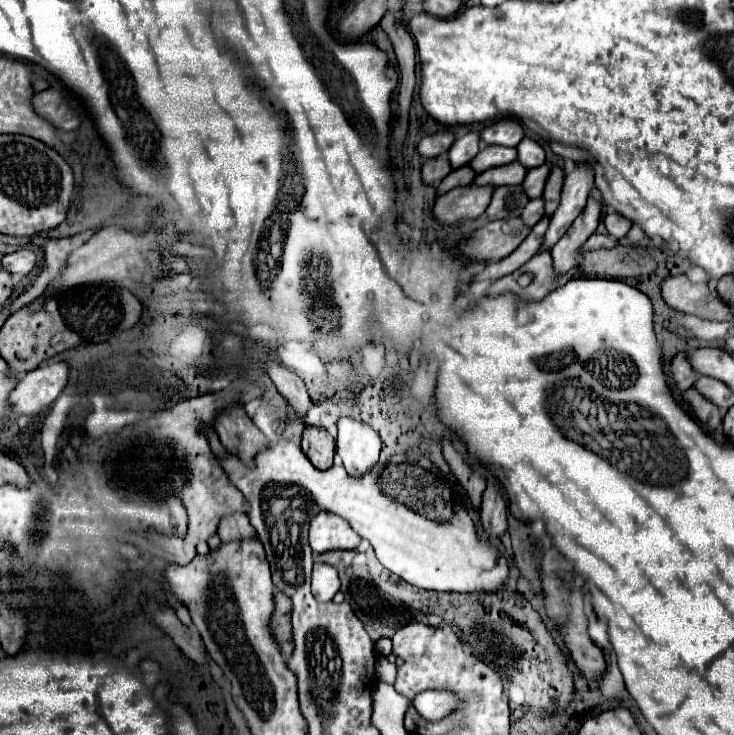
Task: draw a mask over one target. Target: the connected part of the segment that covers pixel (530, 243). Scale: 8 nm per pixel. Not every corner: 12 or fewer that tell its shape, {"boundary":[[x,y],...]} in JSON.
{"boundary":[[549,217],[505,259],[489,263],[475,279],[499,279],[525,265],[543,247]]}

